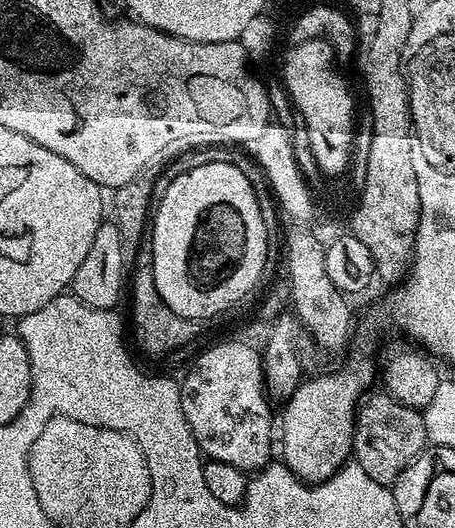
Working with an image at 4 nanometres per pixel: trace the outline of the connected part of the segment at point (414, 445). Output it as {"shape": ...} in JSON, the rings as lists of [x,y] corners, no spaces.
{"shape":[[[372,394],[358,407],[352,458],[357,466],[368,472],[368,476],[372,476],[376,484],[393,487],[400,472],[404,472],[404,468],[408,468],[408,464],[416,461],[422,451],[427,449],[425,420],[419,411],[410,410],[390,394]]]}

